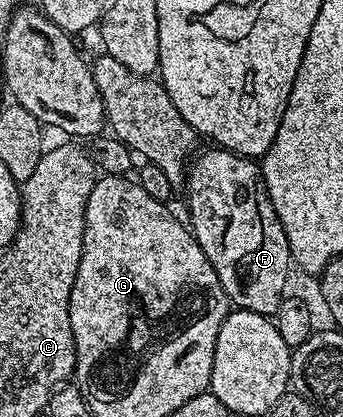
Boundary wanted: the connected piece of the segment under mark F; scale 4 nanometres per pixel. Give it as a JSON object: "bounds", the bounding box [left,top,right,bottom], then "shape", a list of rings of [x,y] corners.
{"bounds":[184,145,291,316],"shape":[[[213,145],[208,149],[210,151],[202,150],[192,160],[187,171],[184,190],[189,191],[188,226],[195,241],[199,241],[199,249],[207,253],[207,261],[211,261],[211,269],[215,269],[230,304],[242,311],[276,316],[279,305],[287,297],[285,286],[289,283],[291,256],[287,233],[283,233],[275,205],[271,205],[271,197],[265,191],[260,166],[252,158],[237,155],[224,147]]]}

